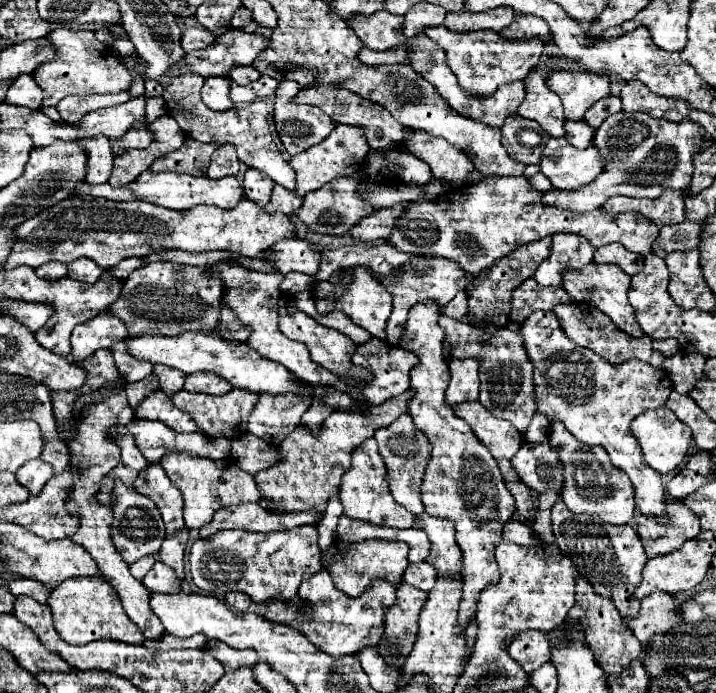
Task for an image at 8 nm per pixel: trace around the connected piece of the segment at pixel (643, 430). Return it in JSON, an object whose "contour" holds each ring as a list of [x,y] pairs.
{"contour":[[[658,407],[658,409],[646,411],[644,415],[636,417],[636,421],[632,421],[632,433],[636,435],[636,439],[642,447],[646,463],[662,475],[680,467],[688,457],[688,449],[690,449],[690,441],[692,441],[692,429],[688,425],[684,425],[674,415],[674,412],[668,411],[666,407]]]}

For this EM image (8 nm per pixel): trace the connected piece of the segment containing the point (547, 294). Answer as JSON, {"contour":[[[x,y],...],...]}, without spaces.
{"contour":[[[526,279],[518,289],[512,291],[512,309],[508,313],[508,319],[514,323],[522,323],[536,309],[552,311],[556,305],[570,303],[570,295],[564,289],[540,287],[534,279]]]}

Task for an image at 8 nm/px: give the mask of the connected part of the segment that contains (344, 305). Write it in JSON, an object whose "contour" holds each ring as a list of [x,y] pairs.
{"contour":[[[360,265],[350,267],[346,273],[352,277],[352,281],[348,285],[344,285],[344,293],[340,297],[334,297],[334,285],[330,281],[322,281],[318,285],[318,289],[330,289],[326,295],[316,295],[314,305],[316,305],[318,313],[320,315],[330,315],[334,311],[340,311],[346,317],[350,317],[352,323],[360,325],[362,329],[366,329],[374,337],[384,339],[384,327],[386,327],[386,321],[392,313],[392,295],[386,291],[386,287],[382,283],[378,283],[374,279],[374,275],[368,269],[364,269]]]}

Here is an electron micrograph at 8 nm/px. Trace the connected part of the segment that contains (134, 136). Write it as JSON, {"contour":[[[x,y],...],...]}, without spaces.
{"contour":[[[148,123],[140,125],[142,129],[132,129],[132,133],[120,137],[120,139],[110,139],[112,141],[112,153],[120,155],[124,149],[144,149],[152,141],[152,135],[148,133]]]}

